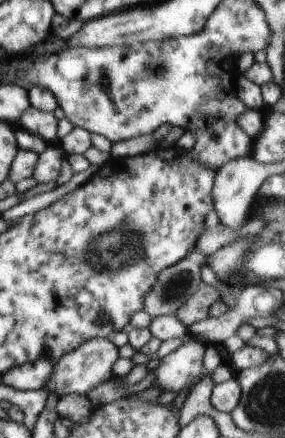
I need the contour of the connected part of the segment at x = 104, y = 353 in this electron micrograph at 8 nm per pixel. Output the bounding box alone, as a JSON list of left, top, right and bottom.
[44,337,120,399]

